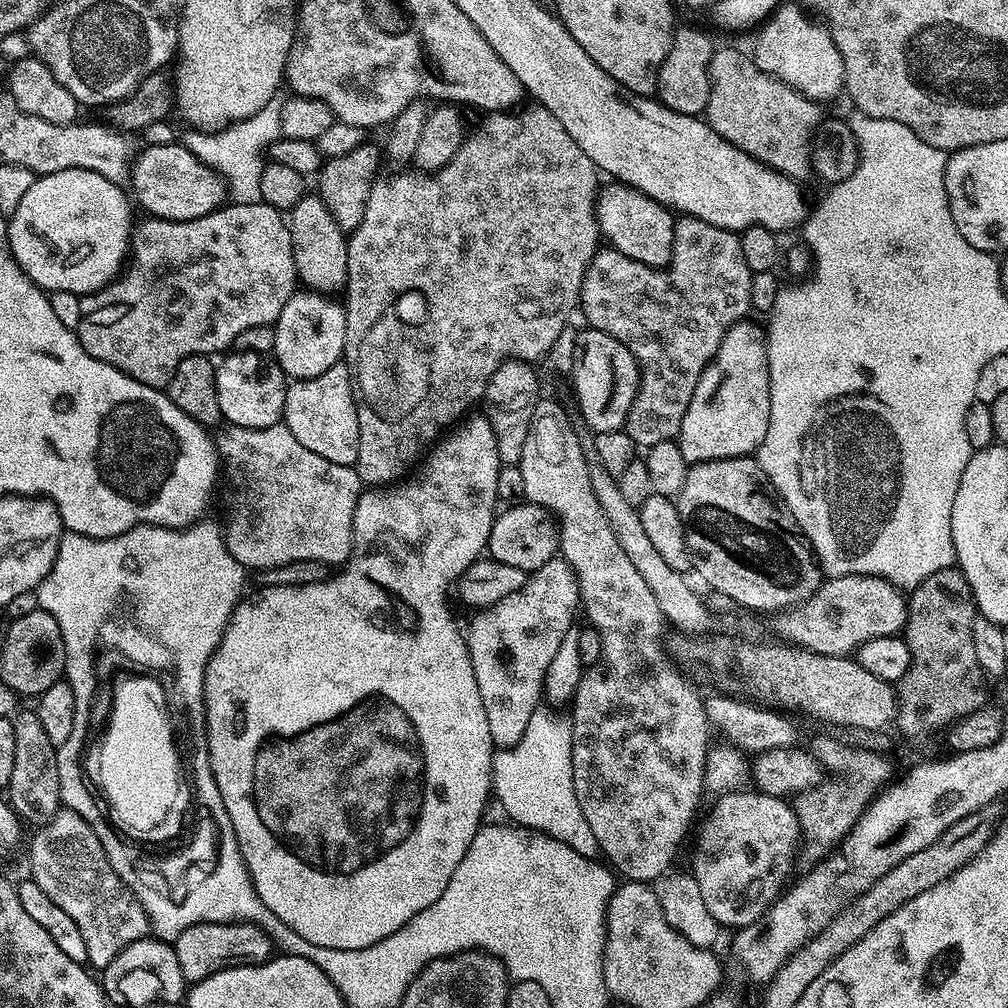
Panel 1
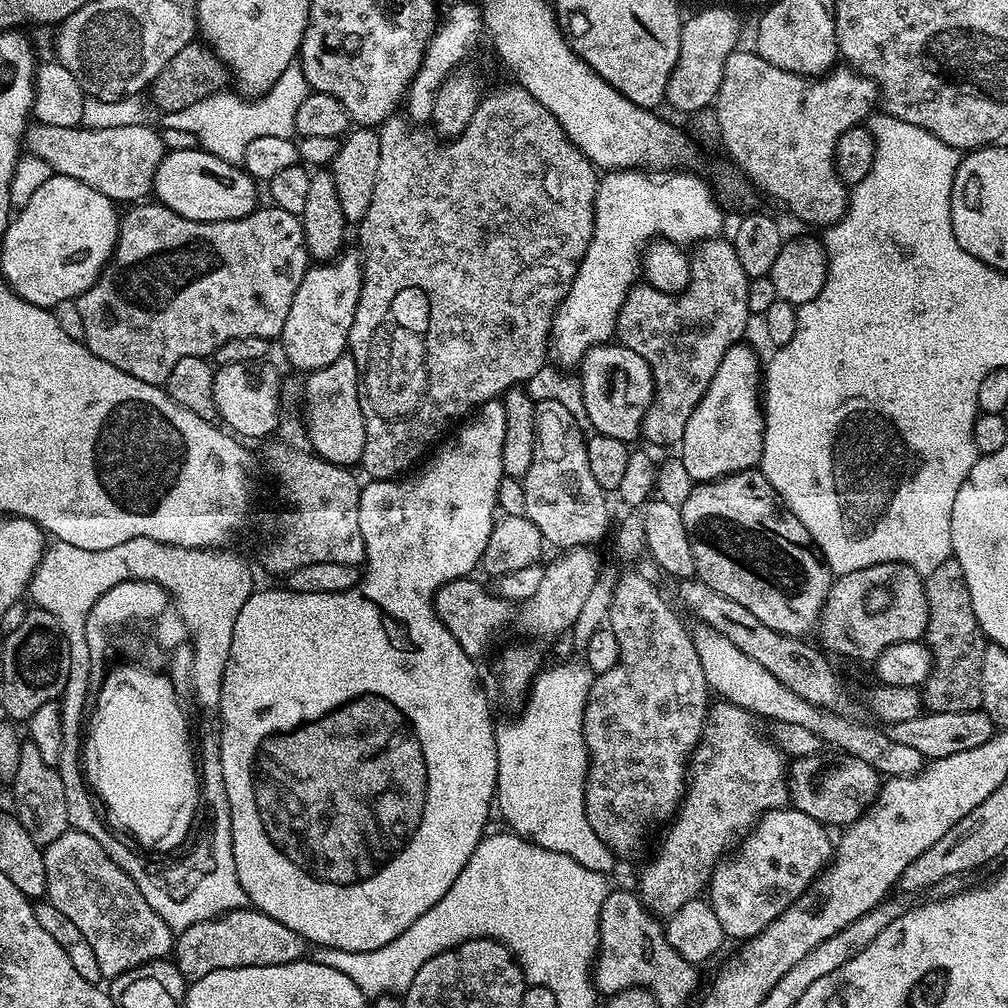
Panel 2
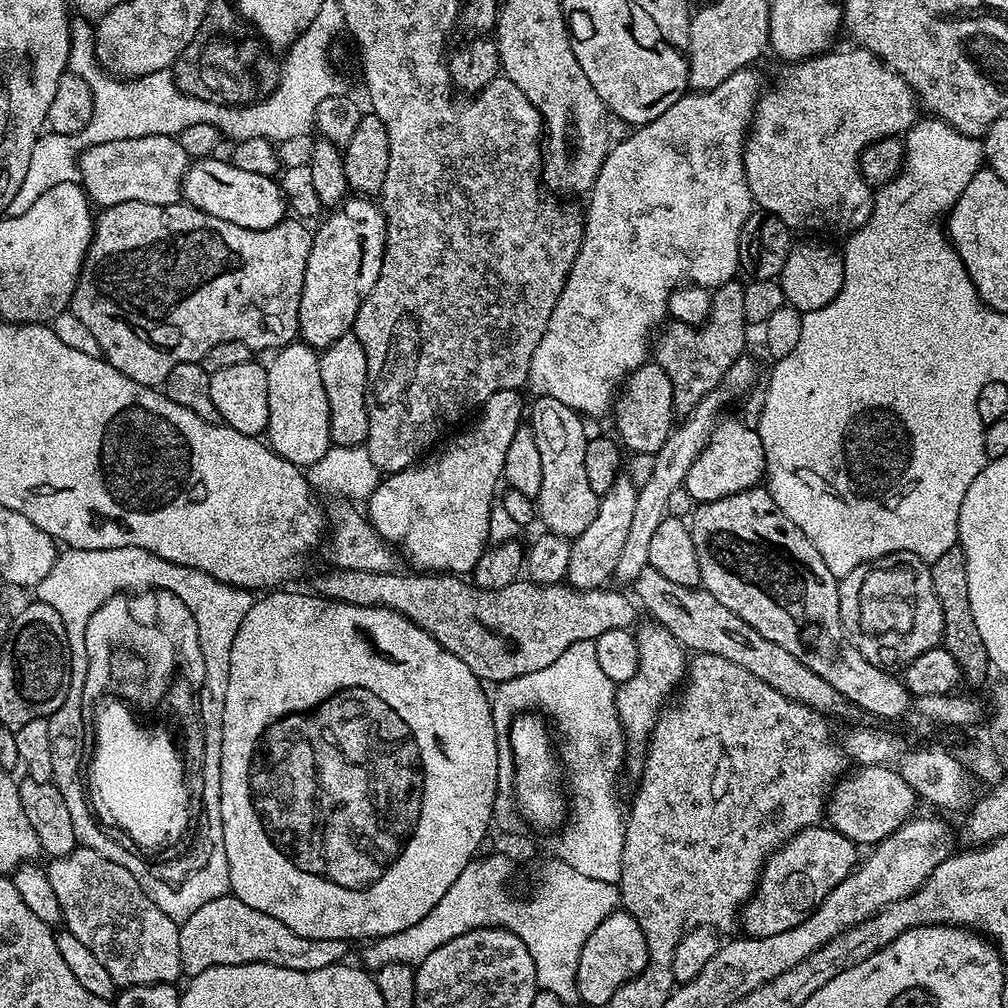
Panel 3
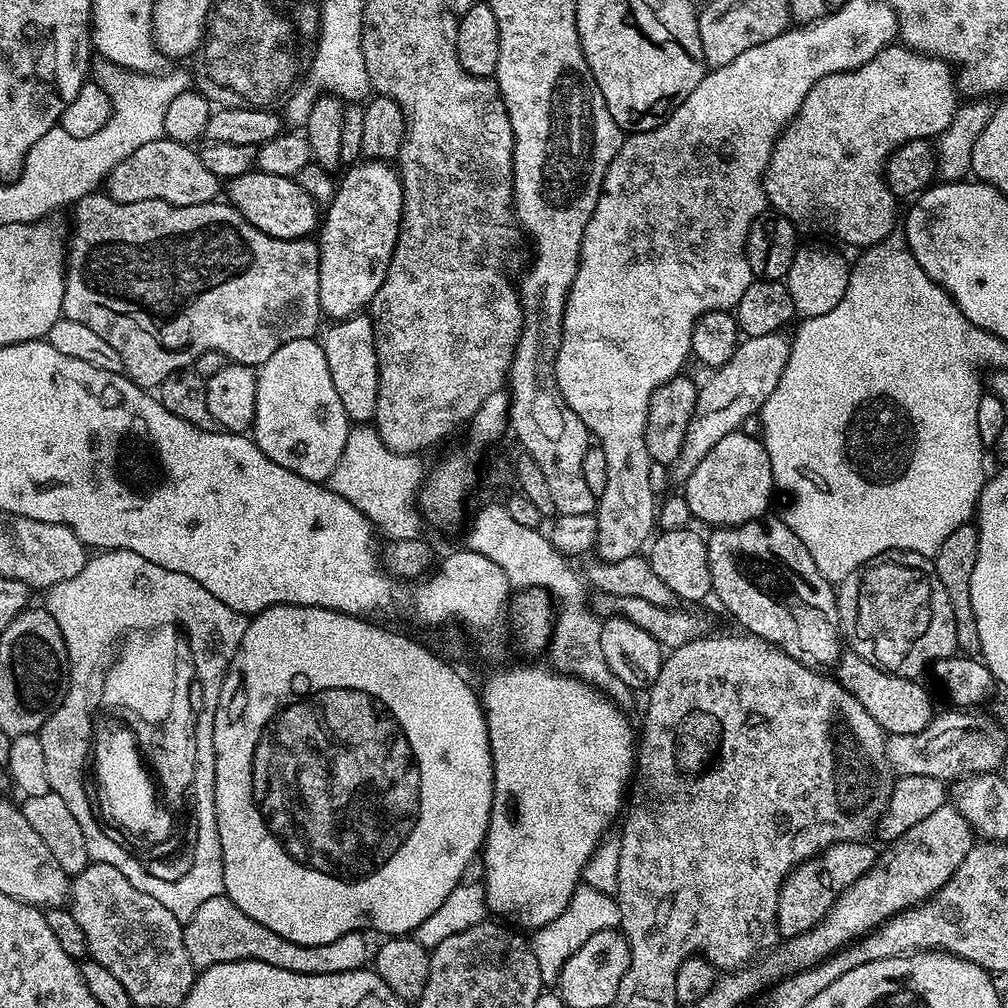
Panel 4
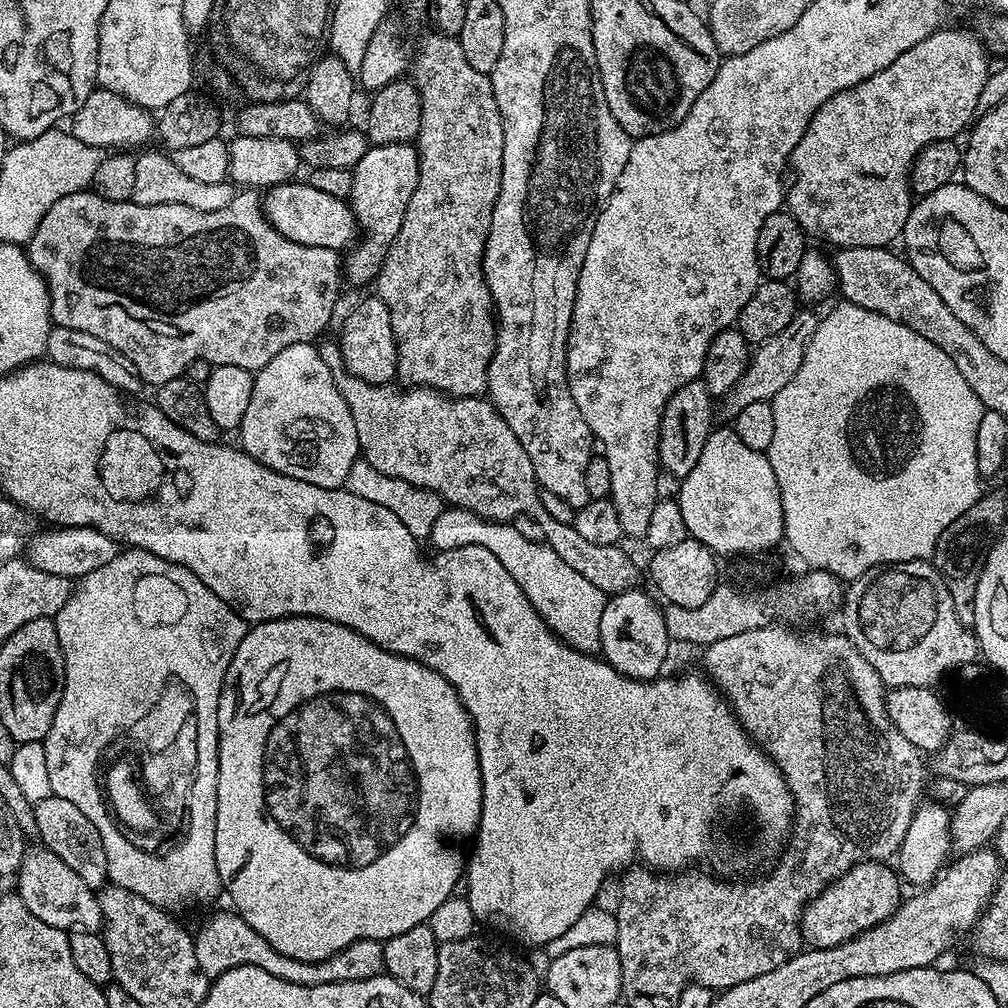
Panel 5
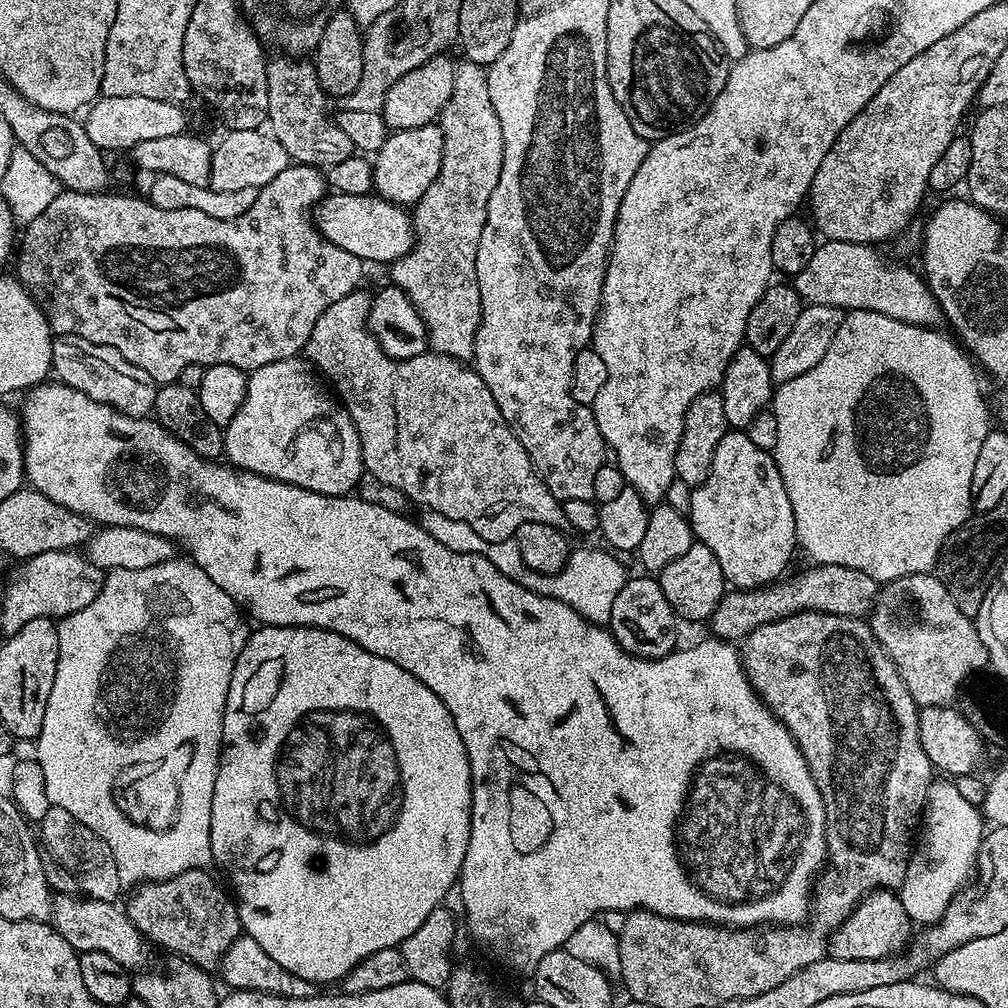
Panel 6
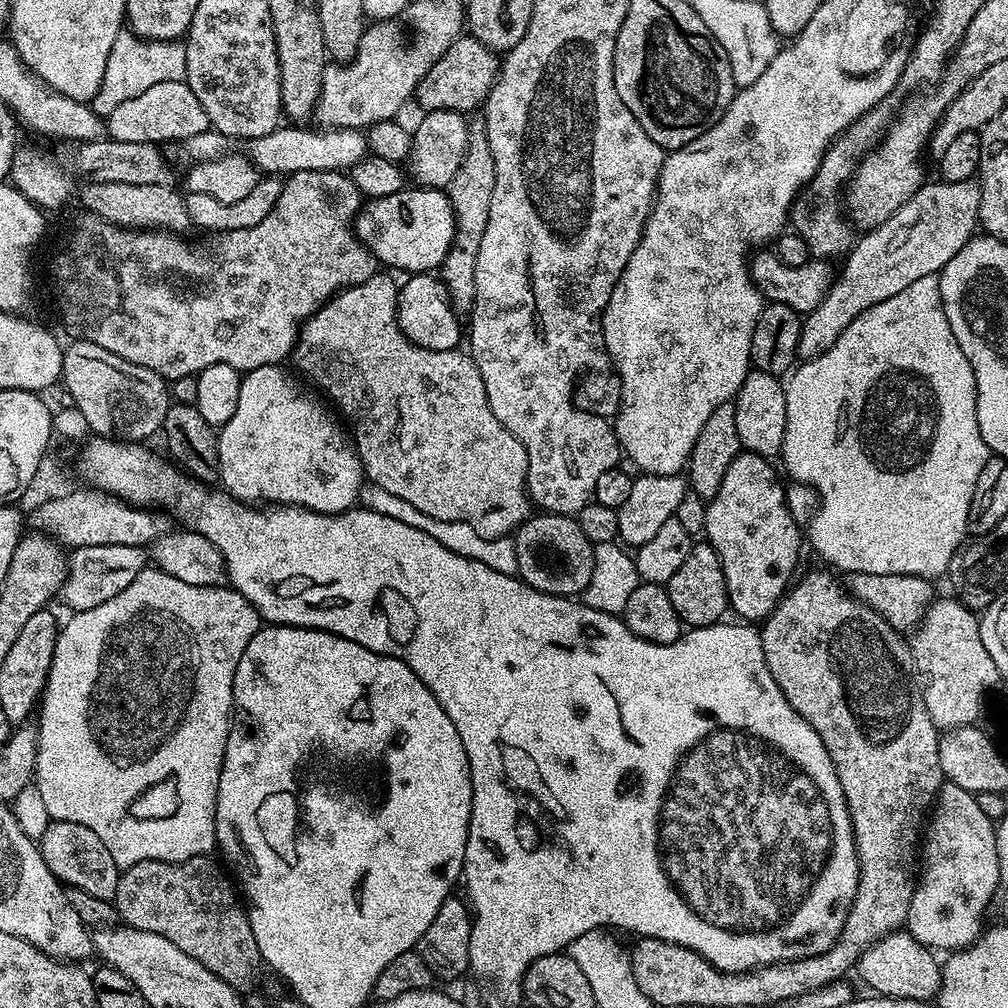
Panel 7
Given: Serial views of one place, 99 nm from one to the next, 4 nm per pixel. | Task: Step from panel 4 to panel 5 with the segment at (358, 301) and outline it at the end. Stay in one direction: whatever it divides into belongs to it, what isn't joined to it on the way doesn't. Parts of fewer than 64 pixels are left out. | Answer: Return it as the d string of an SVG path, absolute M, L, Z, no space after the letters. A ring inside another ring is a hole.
M378 144L370 146L362 154L362 162L354 166L352 173L352 194L350 203L356 223L362 229L362 238L347 249L342 260L342 272L352 284L371 285L380 274L380 267L386 258L392 240L402 226L406 206L418 186L420 153L412 144Z

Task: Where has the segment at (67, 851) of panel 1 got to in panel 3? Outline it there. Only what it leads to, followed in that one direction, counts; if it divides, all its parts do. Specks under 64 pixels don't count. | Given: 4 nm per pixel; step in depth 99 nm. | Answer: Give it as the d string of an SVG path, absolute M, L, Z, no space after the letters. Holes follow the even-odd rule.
M78 846L70 854L57 856L47 865L50 886L54 886L54 895L62 905L63 927L74 934L88 947L98 962L106 966L110 978L120 988L130 986L146 986L147 984L175 985L176 979L182 976L182 954L178 950L178 934L180 924L171 920L167 914L154 903L142 890L142 886L126 870L126 866L118 866L118 862L110 862L98 850Z

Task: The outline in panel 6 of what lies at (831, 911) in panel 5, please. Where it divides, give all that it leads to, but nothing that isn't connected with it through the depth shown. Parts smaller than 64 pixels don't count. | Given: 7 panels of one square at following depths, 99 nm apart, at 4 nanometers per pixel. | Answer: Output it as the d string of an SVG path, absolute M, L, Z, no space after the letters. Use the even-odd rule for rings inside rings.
M877 890L868 893L842 923L831 929L827 955L839 960L877 960L903 953L913 936L914 925L908 919L899 895L892 890Z

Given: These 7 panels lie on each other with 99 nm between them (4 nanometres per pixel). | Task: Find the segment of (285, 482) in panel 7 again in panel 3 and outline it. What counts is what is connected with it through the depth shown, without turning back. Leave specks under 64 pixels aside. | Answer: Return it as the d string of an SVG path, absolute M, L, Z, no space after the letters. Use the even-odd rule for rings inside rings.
M303 342L290 343L273 356L276 357L266 364L270 398L266 440L282 459L304 470L318 462L333 445L330 410L326 392L322 390L320 357L317 349L309 348Z

